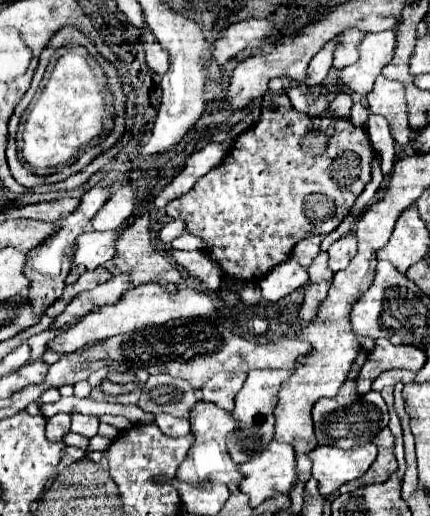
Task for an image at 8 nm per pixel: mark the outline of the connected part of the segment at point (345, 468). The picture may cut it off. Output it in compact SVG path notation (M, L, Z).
M363 443L349 451L343 451L335 445L317 447L311 453L313 477L319 483L321 495L335 493L343 483L359 479L375 461L377 445Z

